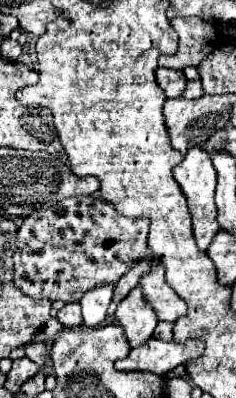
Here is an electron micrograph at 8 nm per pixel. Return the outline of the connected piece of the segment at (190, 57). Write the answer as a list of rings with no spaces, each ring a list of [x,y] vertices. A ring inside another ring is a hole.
[[[175,17],[171,25],[179,33],[179,49],[171,57],[159,57],[161,67],[197,67],[215,49],[215,43],[219,45],[215,25],[209,25],[201,17]]]

